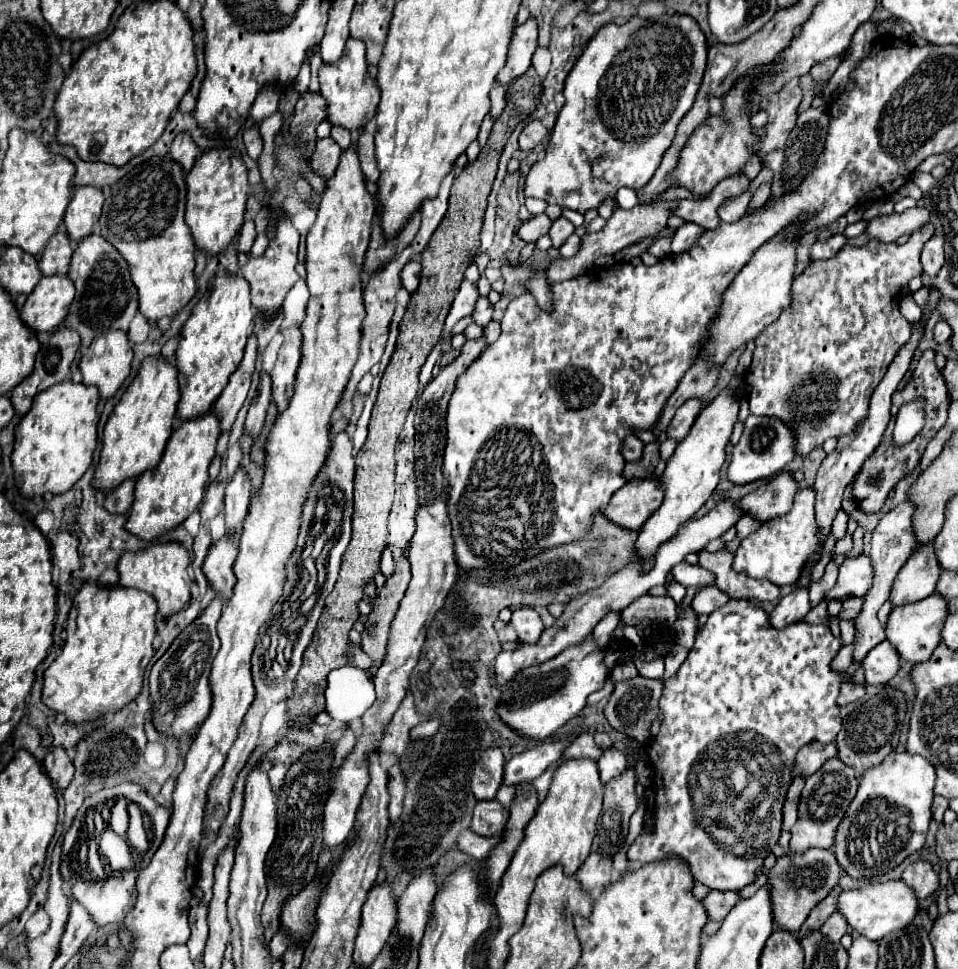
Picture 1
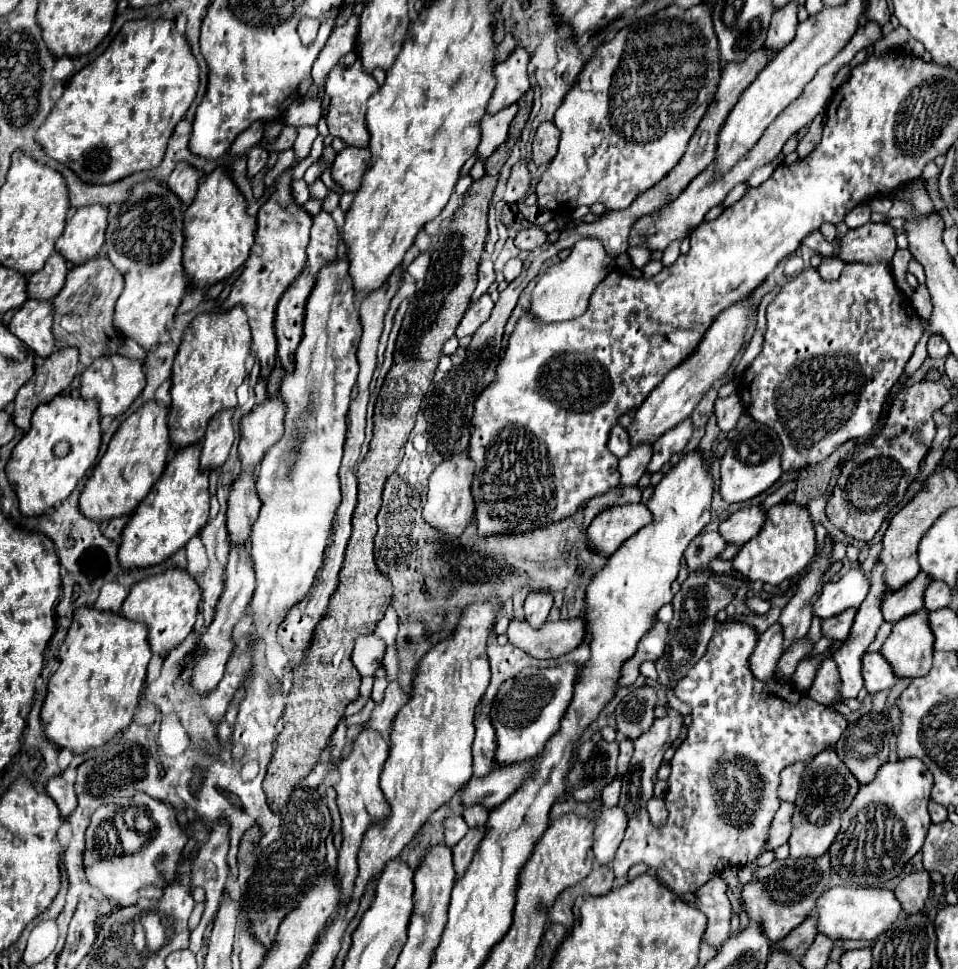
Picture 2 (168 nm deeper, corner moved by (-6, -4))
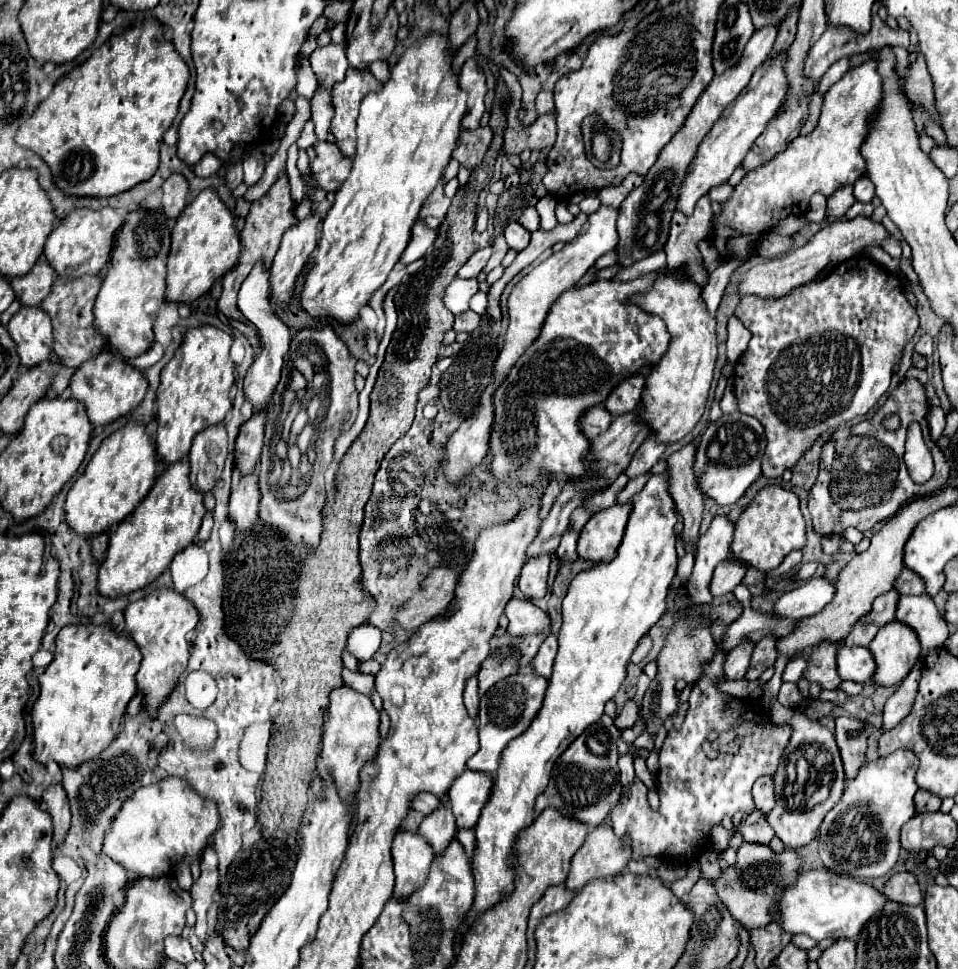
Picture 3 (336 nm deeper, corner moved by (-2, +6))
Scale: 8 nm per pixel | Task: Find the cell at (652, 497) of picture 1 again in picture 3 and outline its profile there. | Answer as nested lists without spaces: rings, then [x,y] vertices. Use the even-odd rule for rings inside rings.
[[[631,503],[611,505],[599,513],[595,513],[583,527],[577,553],[589,561],[609,561],[615,557],[617,543],[621,543],[627,517],[631,513]]]

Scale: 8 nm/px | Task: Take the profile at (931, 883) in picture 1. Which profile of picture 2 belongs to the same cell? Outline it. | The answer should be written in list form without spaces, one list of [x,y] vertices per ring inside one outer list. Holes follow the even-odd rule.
[[[927,871],[921,873],[911,873],[907,875],[897,887],[895,895],[901,901],[901,907],[905,913],[919,913],[925,905],[925,899],[931,889],[931,879]]]

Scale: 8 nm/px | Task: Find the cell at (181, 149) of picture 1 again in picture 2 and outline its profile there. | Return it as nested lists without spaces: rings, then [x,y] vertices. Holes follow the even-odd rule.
[[[179,163],[175,167],[175,171],[171,173],[167,185],[187,207],[195,199],[195,193],[197,193],[197,187],[199,187],[199,173],[197,173],[197,169],[193,169],[185,163]]]

